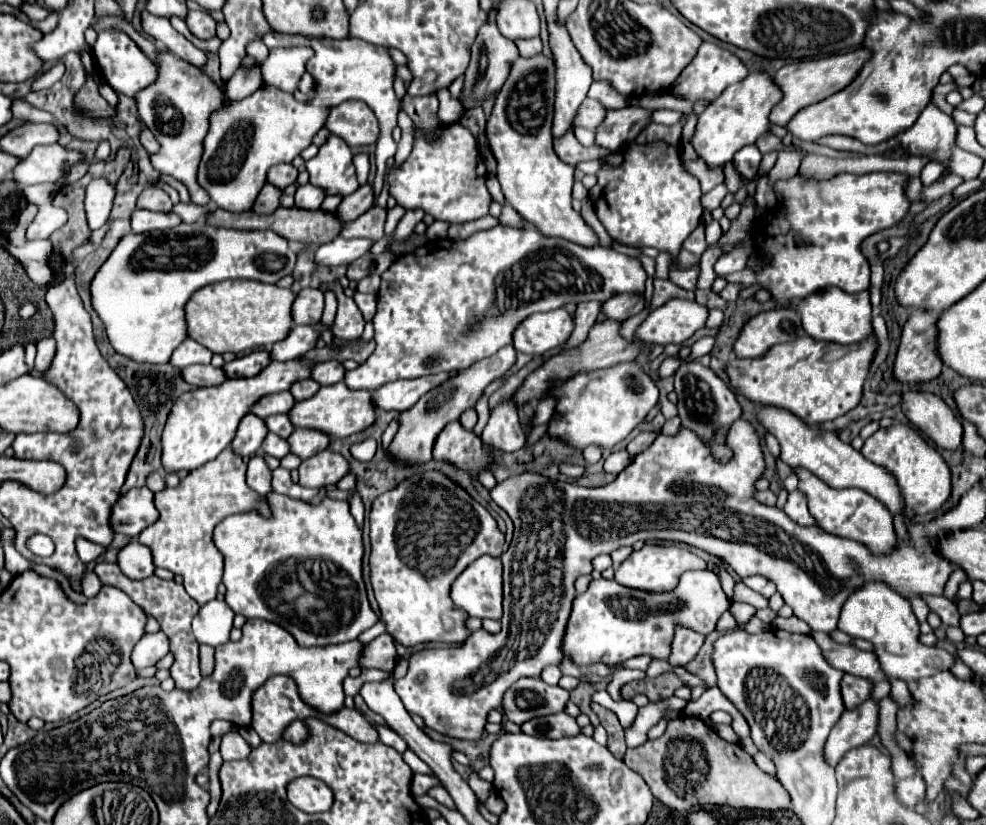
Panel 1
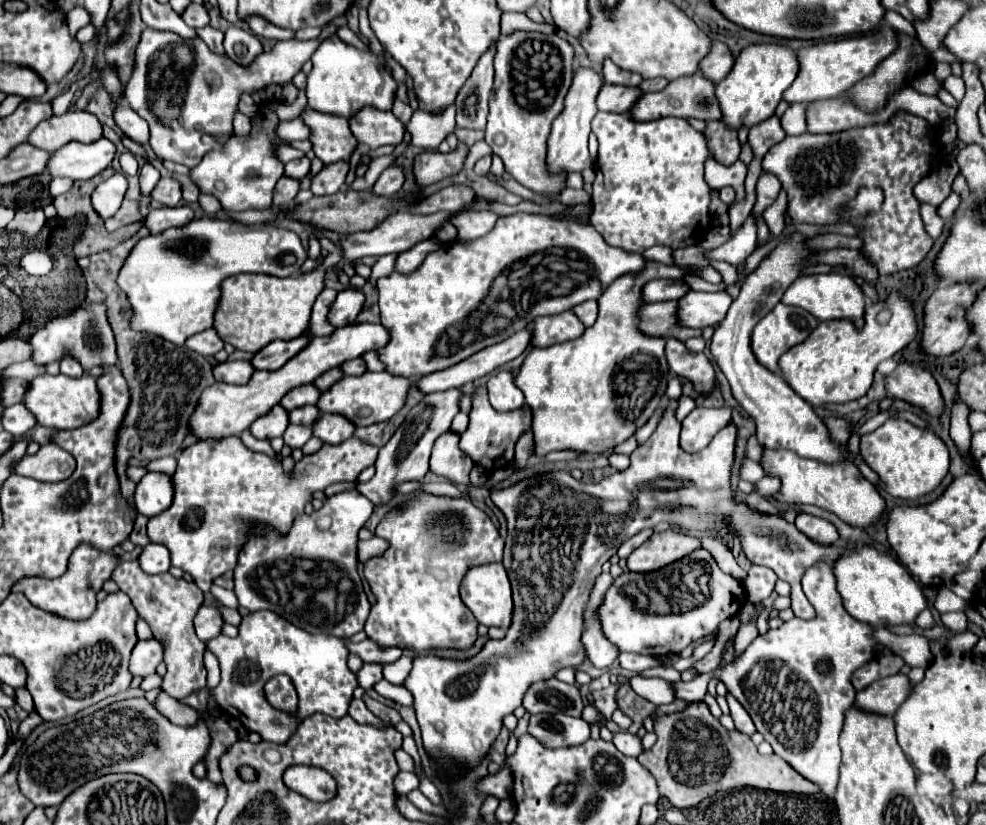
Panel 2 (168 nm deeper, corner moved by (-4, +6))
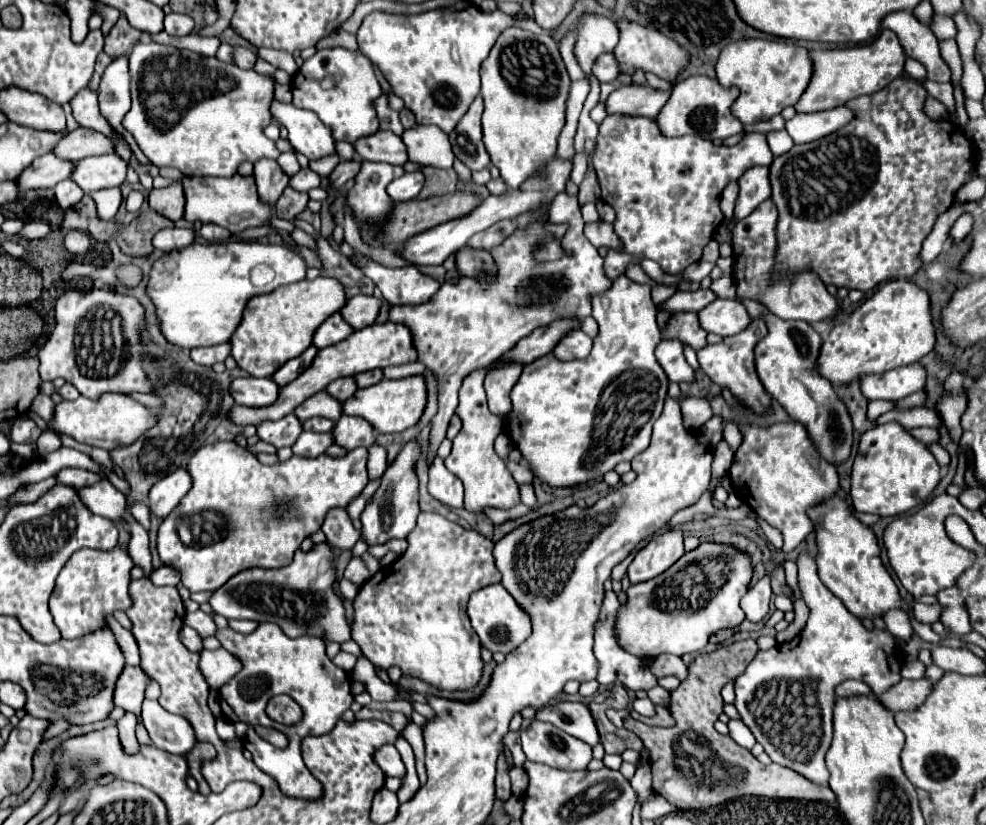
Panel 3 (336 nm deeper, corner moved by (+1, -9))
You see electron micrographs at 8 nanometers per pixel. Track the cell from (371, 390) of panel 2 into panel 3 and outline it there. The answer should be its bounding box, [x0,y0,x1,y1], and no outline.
[343,375,427,433]

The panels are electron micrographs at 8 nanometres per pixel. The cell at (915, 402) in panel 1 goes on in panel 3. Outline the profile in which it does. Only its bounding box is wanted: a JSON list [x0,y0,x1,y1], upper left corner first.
[859,363,925,399]

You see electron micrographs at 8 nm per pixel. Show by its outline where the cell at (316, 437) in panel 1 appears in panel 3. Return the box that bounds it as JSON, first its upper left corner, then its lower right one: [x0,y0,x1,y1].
[333,415,377,449]

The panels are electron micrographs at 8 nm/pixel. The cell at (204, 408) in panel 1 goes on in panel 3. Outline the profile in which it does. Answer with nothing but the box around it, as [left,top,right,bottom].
[231,323,417,425]

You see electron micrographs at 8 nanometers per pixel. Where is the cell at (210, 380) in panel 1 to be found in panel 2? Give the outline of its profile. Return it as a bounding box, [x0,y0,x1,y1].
[214,362,254,384]

